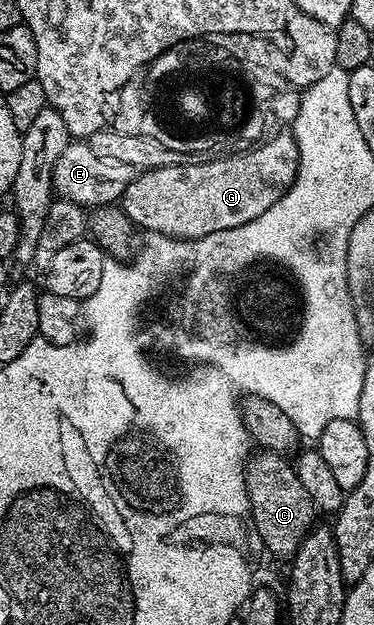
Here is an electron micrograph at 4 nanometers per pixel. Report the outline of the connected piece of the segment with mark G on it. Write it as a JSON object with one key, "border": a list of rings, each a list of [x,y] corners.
{"border":[[[266,141],[235,156],[223,157],[222,160],[205,163],[177,161],[172,167],[140,172],[135,181],[127,185],[123,197],[119,200],[119,206],[138,228],[143,227],[146,232],[155,231],[177,239],[203,238],[219,230],[247,225],[247,221],[255,221],[255,217],[267,213],[267,209],[271,209],[271,205],[279,201],[279,197],[288,191],[297,176],[298,156],[288,155],[287,152],[280,151],[272,145],[272,142]]]}

